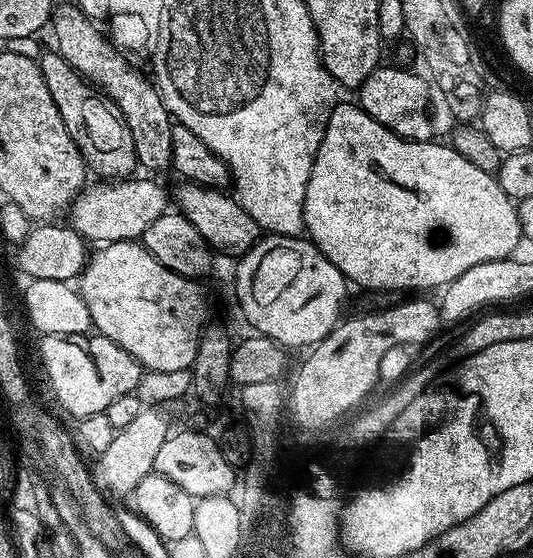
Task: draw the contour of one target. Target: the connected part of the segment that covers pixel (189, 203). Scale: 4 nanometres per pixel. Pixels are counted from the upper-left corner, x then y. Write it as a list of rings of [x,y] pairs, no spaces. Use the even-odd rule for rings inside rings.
[[[180,182],[174,192],[174,204],[178,211],[183,214],[202,234],[202,238],[211,246],[213,253],[224,256],[239,258],[256,245],[257,240],[261,239],[262,230],[250,214],[236,199],[235,195],[219,188],[206,188],[202,184],[190,184]]]

